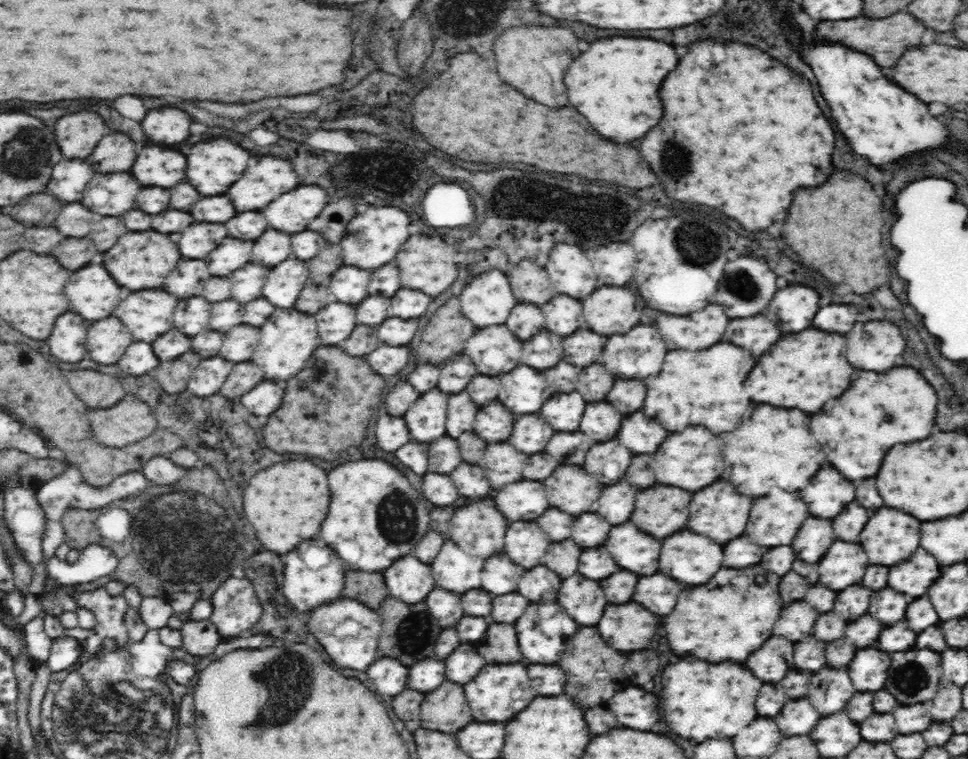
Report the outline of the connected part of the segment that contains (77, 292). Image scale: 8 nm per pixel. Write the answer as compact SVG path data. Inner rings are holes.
M90 264L70 276L66 296L72 308L86 320L100 320L114 312L118 302L128 296L128 290L116 286L102 264Z

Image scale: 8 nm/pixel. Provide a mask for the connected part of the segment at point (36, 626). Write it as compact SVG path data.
M40 610L38 616L21 629L25 642L25 652L39 663L48 660L53 643L53 639L46 634L45 616L45 610Z

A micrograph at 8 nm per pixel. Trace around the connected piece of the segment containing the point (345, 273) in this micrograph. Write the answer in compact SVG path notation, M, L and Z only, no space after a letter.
M342 266L330 278L330 292L336 296L338 302L344 304L358 304L368 296L370 274L366 270L354 266Z

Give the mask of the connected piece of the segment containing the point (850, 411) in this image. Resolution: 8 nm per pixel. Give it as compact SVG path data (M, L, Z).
M892 368L884 374L878 372L856 372L860 378L852 380L848 392L836 400L822 406L818 414L812 416L812 434L814 438L822 444L828 462L840 470L848 480L858 480L858 478L870 478L876 476L886 452L894 444L906 444L906 442L916 442L920 438L928 438L934 426L934 416L936 416L936 394L932 386L920 376L920 372L912 368Z

